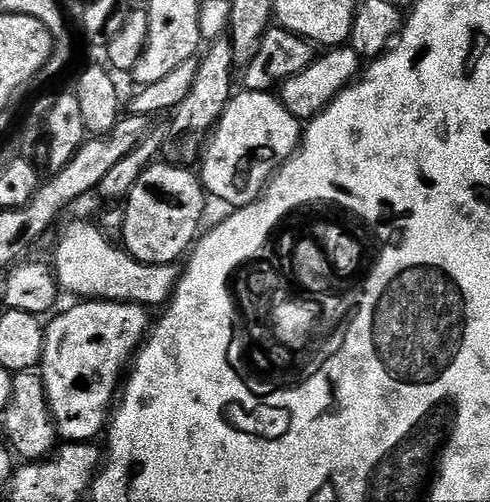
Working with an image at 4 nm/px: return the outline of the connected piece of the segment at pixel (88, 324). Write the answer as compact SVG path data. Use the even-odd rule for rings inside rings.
M110 299L74 303L77 304L67 308L62 315L54 314L48 320L39 374L45 386L49 411L53 414L58 436L70 443L87 443L96 440L96 435L106 430L123 376L151 330L151 318L149 319L150 312L139 303L116 303Z

